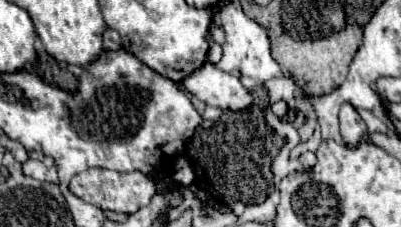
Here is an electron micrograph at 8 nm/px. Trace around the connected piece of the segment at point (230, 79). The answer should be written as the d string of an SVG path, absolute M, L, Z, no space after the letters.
M205 62L197 72L187 76L183 84L199 100L221 110L245 112L253 106L253 96L241 84L241 80L229 72L219 70L211 62Z

